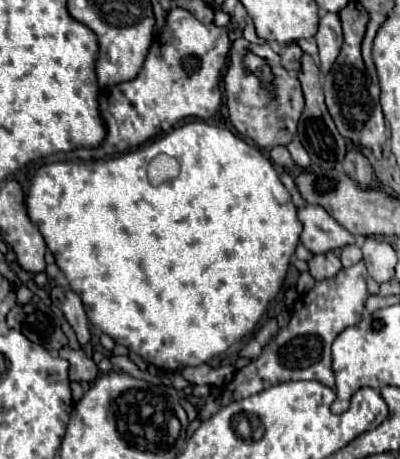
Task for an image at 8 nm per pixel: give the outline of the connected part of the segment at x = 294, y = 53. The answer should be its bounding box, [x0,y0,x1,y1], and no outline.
[281,44,303,72]

